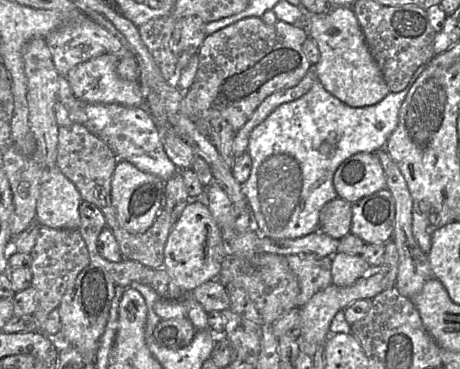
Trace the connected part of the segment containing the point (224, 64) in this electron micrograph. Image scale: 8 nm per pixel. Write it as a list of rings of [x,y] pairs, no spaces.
[[[247,17],[207,35],[203,40],[198,51],[197,73],[195,75],[192,85],[187,91],[183,92],[183,99],[181,101],[179,113],[187,116],[195,124],[196,127],[198,119],[210,120],[211,142],[213,143],[222,160],[229,168],[232,167],[235,157],[233,153],[233,140],[236,132],[247,122],[247,120],[251,117],[256,108],[262,103],[265,98],[267,98],[269,95],[276,91],[296,86],[306,75],[311,66],[314,66],[310,64],[309,59],[307,58],[303,50],[303,43],[307,37],[307,32],[300,25],[292,25],[279,20],[274,24],[266,24],[260,17]]]

